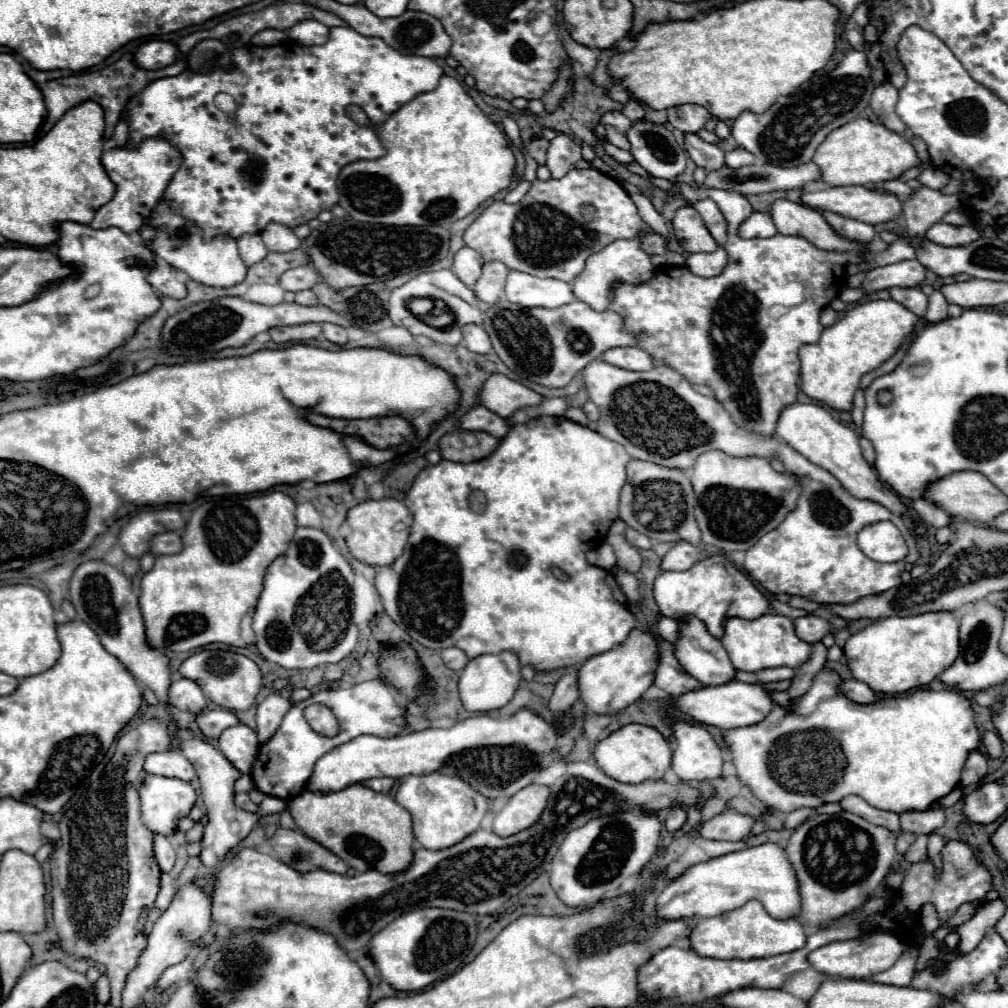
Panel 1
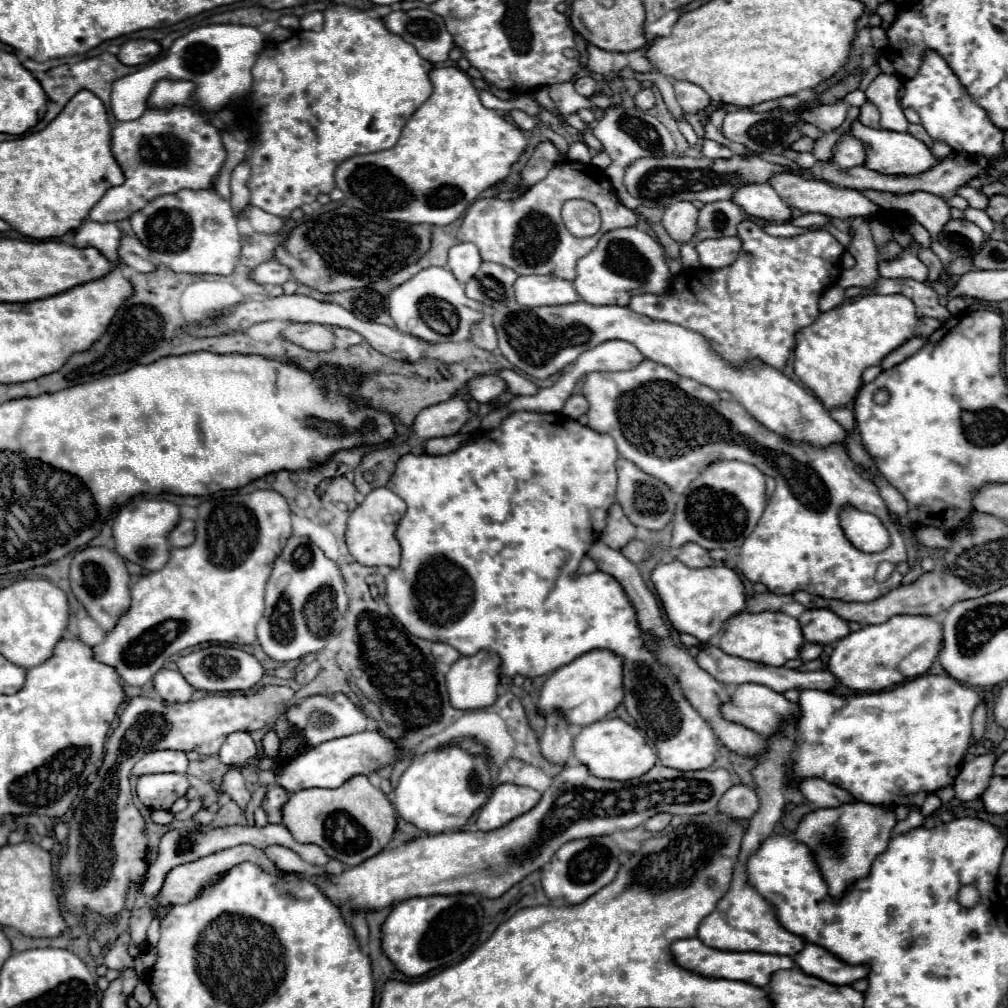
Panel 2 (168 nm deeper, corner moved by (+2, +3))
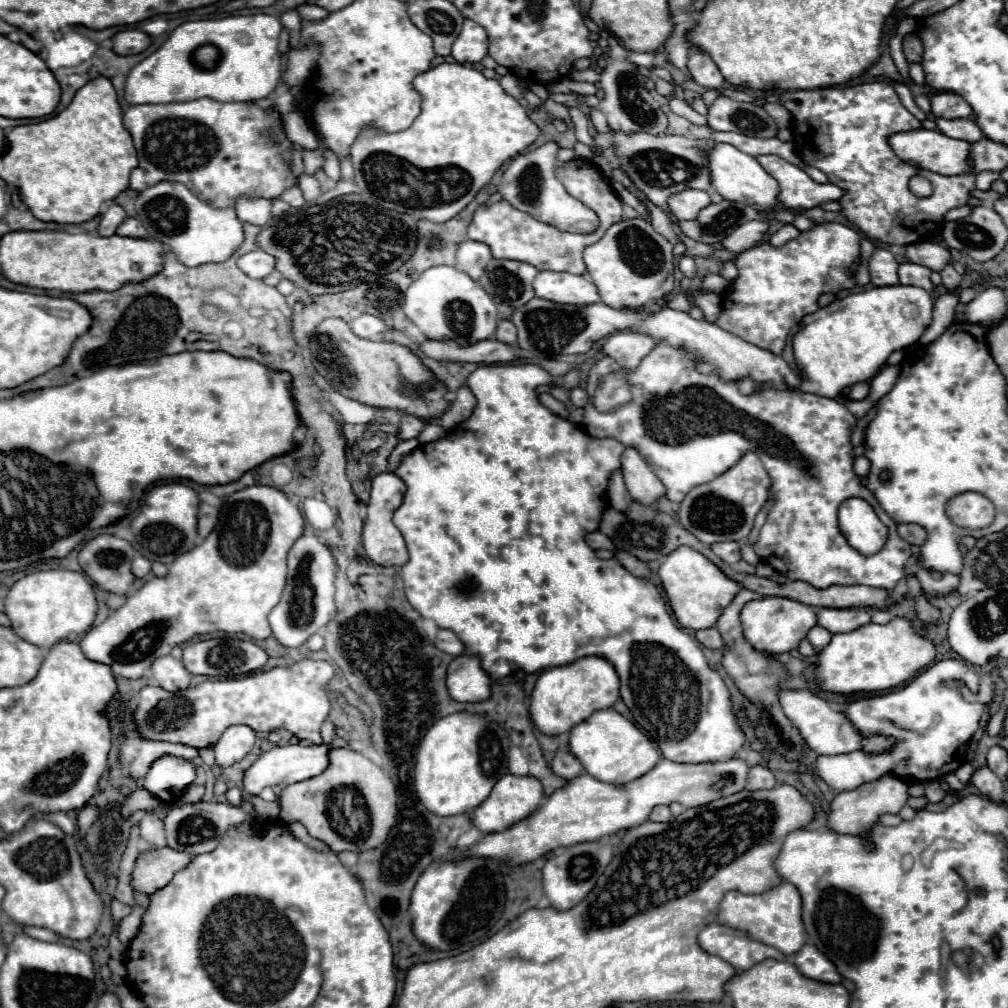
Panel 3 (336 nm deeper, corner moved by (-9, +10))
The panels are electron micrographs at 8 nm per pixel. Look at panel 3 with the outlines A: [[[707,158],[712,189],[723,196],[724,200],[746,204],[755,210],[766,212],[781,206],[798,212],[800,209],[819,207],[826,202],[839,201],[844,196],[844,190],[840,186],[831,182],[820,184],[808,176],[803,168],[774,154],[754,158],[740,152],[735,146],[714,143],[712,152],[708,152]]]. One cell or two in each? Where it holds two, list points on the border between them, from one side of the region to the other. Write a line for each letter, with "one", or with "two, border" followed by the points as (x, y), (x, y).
A: two, border (756, 158), (763, 169), (778, 184), (779, 205)

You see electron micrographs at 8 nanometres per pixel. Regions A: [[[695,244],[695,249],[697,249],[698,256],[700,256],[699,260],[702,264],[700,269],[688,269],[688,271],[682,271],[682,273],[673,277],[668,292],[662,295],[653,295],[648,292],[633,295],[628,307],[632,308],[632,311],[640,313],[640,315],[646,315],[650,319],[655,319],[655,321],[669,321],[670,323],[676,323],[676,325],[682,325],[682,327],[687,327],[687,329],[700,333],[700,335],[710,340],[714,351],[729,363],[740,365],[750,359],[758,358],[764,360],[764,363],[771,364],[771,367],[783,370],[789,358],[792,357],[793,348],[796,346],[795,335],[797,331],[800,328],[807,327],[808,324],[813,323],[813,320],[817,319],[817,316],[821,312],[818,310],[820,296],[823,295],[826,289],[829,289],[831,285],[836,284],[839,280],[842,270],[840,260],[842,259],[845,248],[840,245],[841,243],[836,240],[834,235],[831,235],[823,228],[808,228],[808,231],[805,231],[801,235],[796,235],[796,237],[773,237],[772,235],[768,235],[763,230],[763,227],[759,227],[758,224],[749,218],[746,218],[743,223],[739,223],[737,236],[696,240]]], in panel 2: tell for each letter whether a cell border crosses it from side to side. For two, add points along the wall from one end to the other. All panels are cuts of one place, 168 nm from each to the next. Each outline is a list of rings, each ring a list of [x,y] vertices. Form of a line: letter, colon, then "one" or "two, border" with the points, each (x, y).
A: two, border (737, 235), (741, 241), (741, 246), (736, 258), (730, 264), (714, 269), (701, 268)

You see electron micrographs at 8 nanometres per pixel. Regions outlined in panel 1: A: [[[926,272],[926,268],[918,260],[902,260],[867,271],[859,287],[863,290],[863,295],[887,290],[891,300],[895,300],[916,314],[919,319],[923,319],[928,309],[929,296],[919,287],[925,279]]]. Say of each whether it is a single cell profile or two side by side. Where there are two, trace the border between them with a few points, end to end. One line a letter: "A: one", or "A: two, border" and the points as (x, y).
A: two, border (918, 287), (895, 286), (887, 290)

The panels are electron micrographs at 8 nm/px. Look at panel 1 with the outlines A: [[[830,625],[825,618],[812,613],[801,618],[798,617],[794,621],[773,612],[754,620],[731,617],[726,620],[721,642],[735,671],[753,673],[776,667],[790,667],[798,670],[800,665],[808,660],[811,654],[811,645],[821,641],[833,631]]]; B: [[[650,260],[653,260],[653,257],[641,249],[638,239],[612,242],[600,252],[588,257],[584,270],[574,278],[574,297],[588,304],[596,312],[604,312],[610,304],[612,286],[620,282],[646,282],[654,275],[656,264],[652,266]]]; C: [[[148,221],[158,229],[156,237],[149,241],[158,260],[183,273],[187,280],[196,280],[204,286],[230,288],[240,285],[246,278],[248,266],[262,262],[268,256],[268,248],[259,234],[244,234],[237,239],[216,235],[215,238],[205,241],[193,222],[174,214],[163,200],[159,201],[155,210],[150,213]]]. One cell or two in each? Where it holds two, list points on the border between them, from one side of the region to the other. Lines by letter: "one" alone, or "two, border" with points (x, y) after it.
A: two, border (793, 621), (795, 633), (811, 644)
B: one
C: two, border (236, 239), (239, 256), (247, 266)

